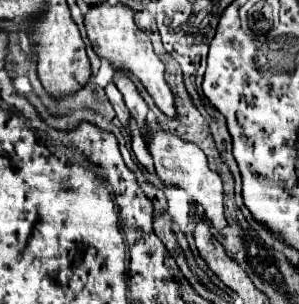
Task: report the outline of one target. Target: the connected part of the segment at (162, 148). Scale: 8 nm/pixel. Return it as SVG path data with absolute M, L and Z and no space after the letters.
M150 129L150 131L152 131L150 155L154 159L156 175L160 177L162 185L174 185L174 187L184 189L192 197L192 201L202 207L202 213L212 223L212 227L216 231L224 229L226 217L224 217L224 203L222 203L222 179L218 173L210 171L206 155L194 143L182 141L168 131L162 131L162 129Z

